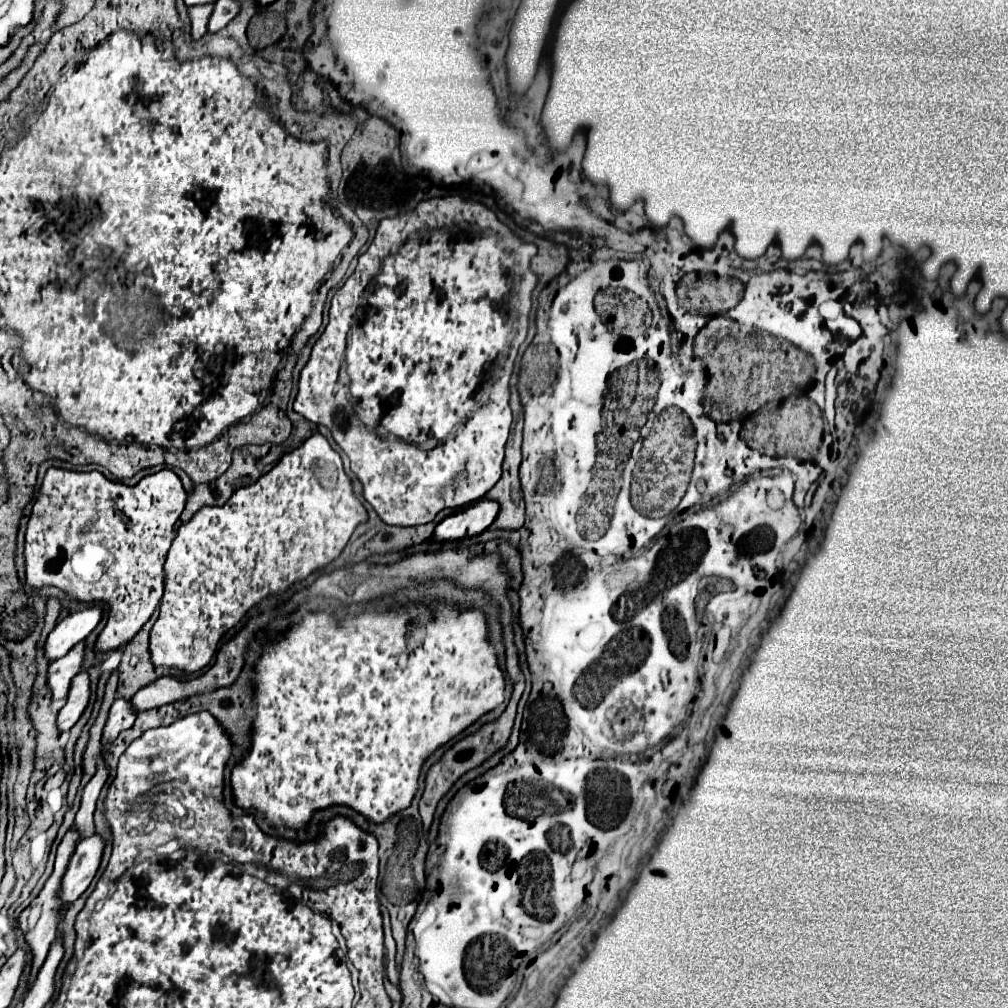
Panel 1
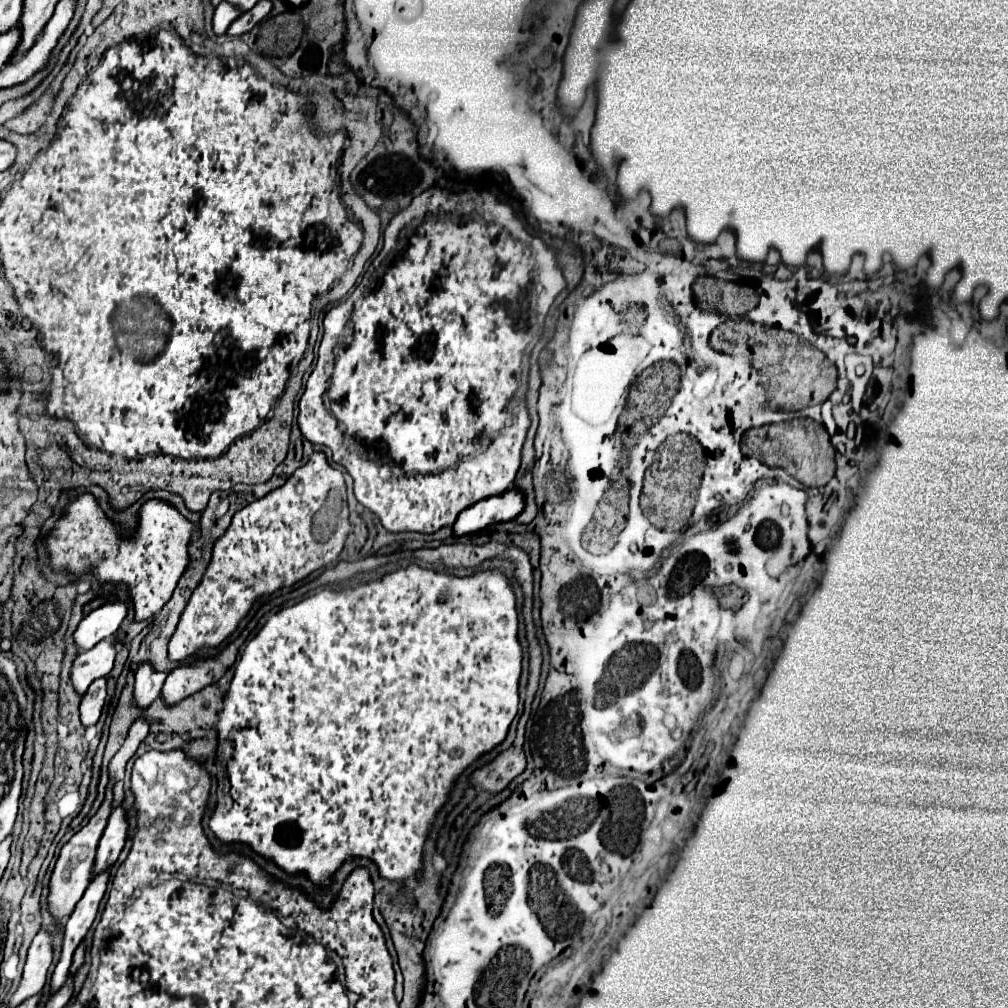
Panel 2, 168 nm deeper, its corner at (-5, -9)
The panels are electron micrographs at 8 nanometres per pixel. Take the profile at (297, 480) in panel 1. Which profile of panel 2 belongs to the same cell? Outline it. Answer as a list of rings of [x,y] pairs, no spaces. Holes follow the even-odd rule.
[[[314,452],[312,458],[300,466],[284,486],[238,510],[228,530],[214,542],[212,558],[202,574],[200,588],[190,596],[168,642],[168,658],[184,662],[202,648],[218,648],[238,628],[258,598],[272,594],[286,584],[292,586],[314,570],[332,564],[340,556],[348,534],[350,518],[344,476],[328,464],[324,452]],[[332,490],[340,494],[342,510],[338,514],[336,530],[318,540],[314,534],[314,516],[324,506]]]

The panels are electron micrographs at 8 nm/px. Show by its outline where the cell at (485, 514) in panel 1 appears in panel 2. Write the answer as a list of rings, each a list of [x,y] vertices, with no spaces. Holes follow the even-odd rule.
[[[504,492],[502,496],[492,496],[490,500],[480,500],[466,508],[454,522],[454,536],[466,536],[484,530],[484,526],[514,520],[522,512],[522,496],[518,492]]]

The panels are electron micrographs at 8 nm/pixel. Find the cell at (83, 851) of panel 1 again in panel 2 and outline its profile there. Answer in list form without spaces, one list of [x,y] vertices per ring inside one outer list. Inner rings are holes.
[[[118,806],[110,814],[108,824],[104,828],[104,834],[100,838],[92,876],[98,876],[100,872],[108,870],[118,860],[118,854],[120,854],[120,850],[124,846],[124,840],[126,840],[126,832],[128,832],[128,822],[126,822],[126,816],[124,816],[122,806]]]

